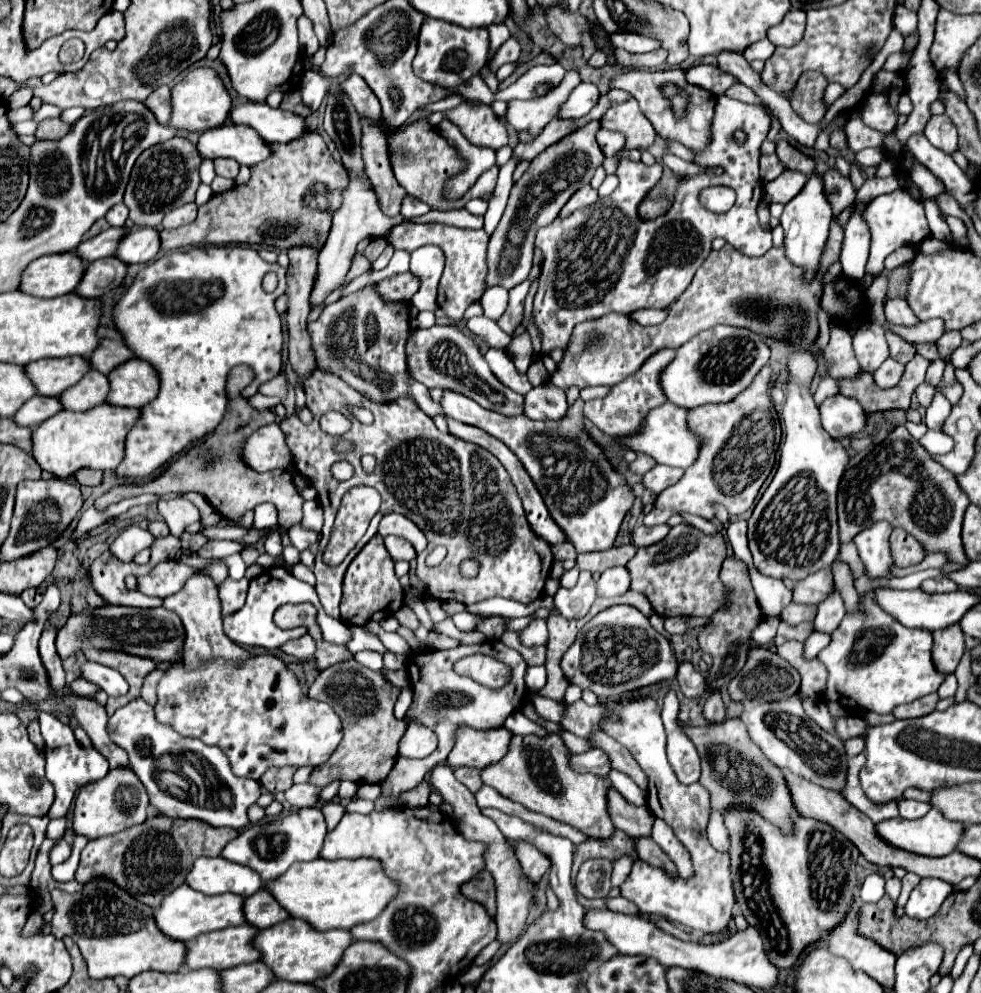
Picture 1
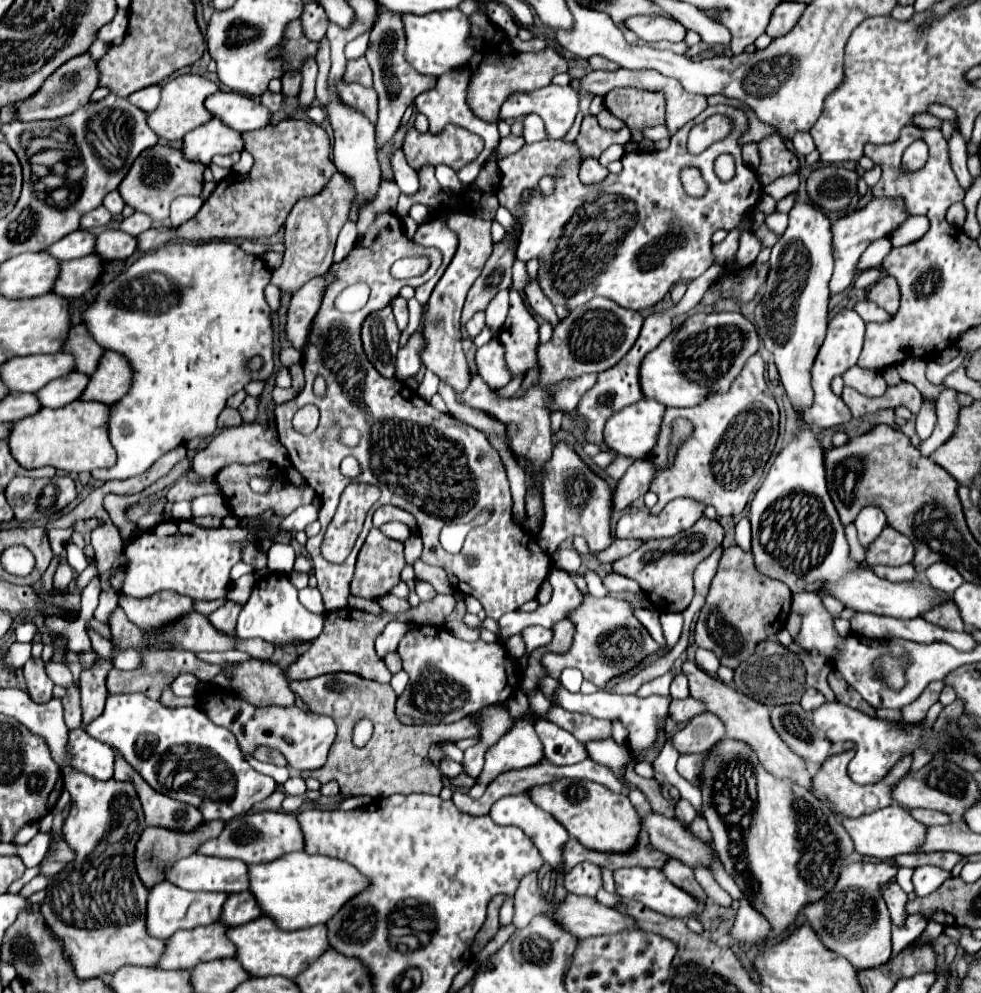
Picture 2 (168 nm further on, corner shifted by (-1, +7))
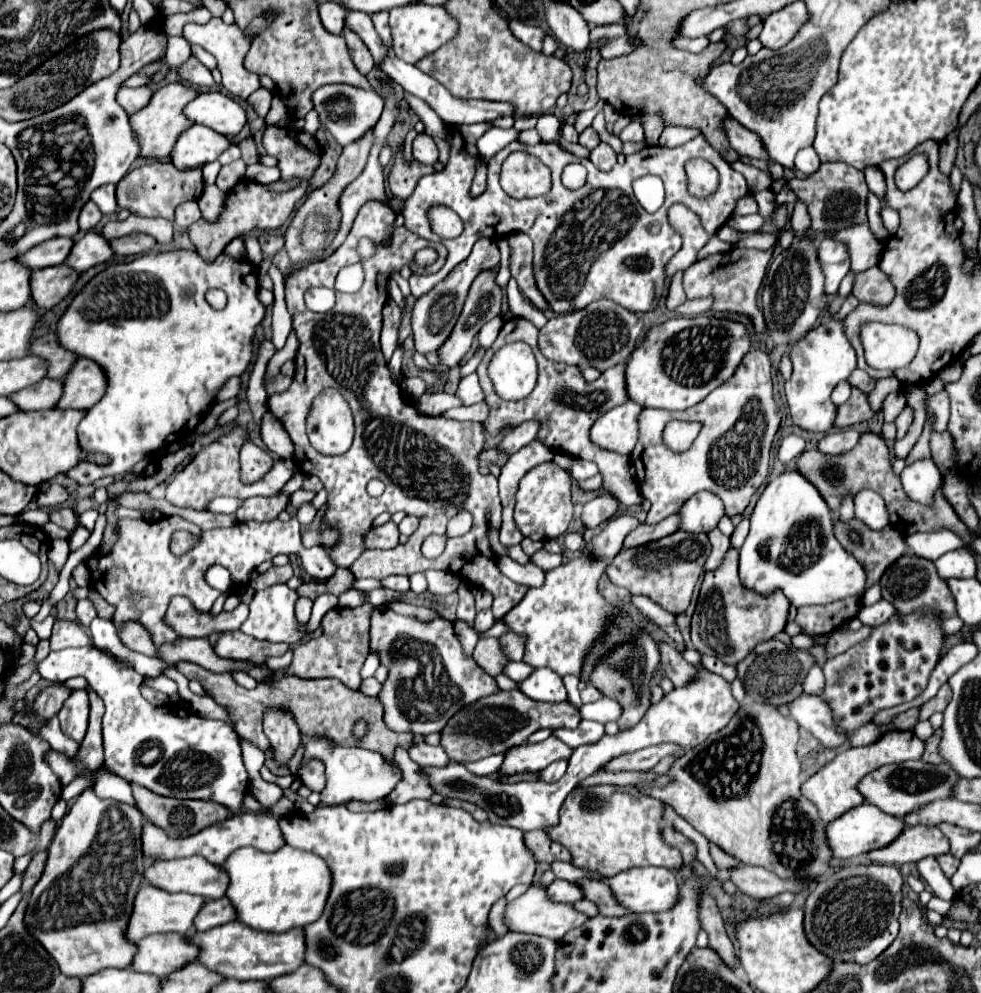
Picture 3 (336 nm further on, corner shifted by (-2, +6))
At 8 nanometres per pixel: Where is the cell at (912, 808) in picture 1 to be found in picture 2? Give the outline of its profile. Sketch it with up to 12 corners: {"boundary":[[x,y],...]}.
{"boundary":[[928,809],[910,811],[916,821],[926,827],[952,821],[950,815]]}

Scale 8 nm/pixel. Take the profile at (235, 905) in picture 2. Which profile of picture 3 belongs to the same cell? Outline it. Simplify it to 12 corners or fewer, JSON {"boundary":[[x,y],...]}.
{"boundary":[[207,900],[197,914],[197,932],[237,920],[231,900]]}

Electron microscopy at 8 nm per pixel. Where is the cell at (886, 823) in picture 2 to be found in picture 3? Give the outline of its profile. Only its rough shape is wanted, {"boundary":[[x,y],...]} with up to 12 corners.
{"boundary":[[865,802],[827,824],[835,858],[889,846],[907,824]]}

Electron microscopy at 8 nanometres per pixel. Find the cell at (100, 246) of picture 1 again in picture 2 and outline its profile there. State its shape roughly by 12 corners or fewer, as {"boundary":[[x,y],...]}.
{"boundary":[[78,229],[46,247],[58,261],[94,251],[94,233]]}

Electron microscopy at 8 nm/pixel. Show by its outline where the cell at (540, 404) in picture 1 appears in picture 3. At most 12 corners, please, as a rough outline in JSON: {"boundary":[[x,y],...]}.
{"boundary":[[625,402],[591,428],[591,440],[629,456],[643,406]]}

